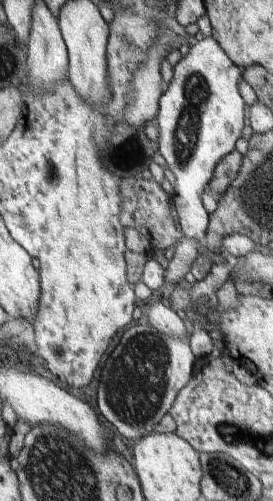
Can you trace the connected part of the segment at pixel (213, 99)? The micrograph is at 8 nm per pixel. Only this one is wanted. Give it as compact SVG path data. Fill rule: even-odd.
M213 36L204 37L191 46L173 69L173 78L160 98L156 117L160 126L160 154L175 176L173 200L184 236L201 245L205 242L208 227L201 192L207 190L216 164L233 150L243 130L243 106L246 102L243 102L238 89L242 76L229 60L227 51Z

